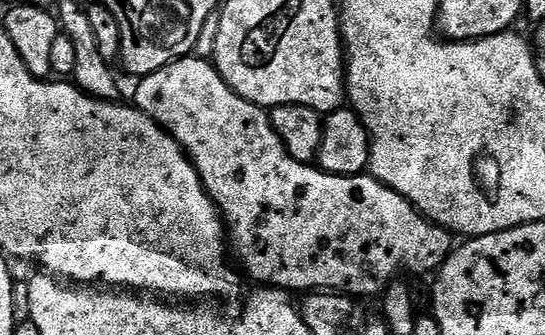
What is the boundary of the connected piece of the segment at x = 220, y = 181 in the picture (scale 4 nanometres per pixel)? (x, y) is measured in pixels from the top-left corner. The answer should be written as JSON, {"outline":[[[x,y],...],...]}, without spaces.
{"outline":[[[194,57],[179,58],[177,62],[145,75],[139,81],[142,83],[132,102],[177,140],[196,168],[208,196],[218,205],[233,257],[236,262],[238,257],[237,265],[249,281],[251,278],[258,282],[254,284],[266,288],[337,292],[358,299],[385,294],[390,283],[401,275],[398,274],[401,270],[433,275],[442,269],[456,246],[451,231],[431,222],[404,196],[369,173],[345,178],[328,174],[317,165],[298,162],[284,148],[280,136],[276,136],[269,113],[241,98],[219,76],[213,61]]]}

